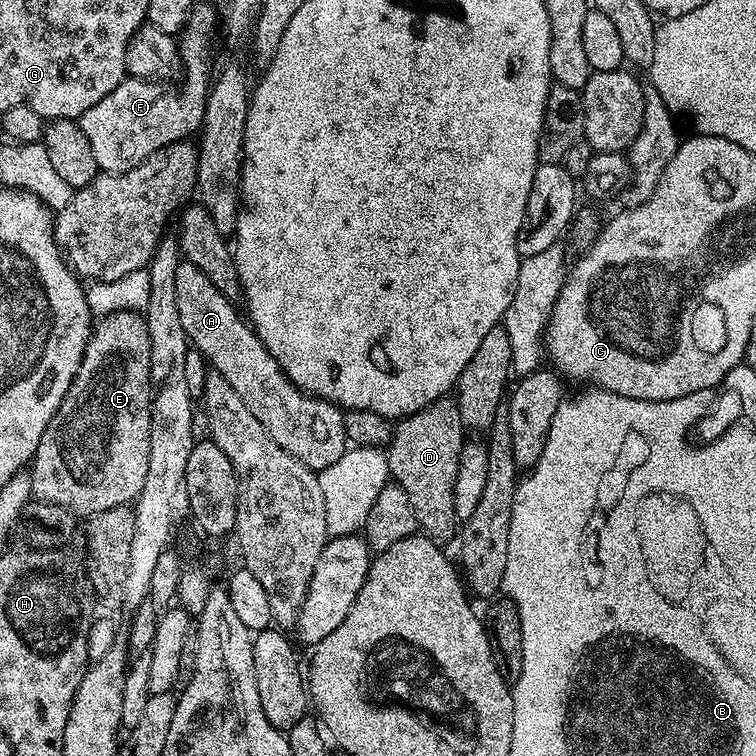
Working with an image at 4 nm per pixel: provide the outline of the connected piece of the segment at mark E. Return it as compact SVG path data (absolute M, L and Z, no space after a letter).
M139 311L114 312L97 319L88 337L88 345L84 347L82 362L78 366L76 376L68 391L68 397L60 403L54 418L50 418L48 428L38 442L38 450L32 458L30 471L32 473L32 494L37 501L57 504L68 509L80 518L100 516L113 508L119 510L131 505L140 495L142 486L146 482L146 470L150 466L150 430L152 429L152 375L150 374L150 334L148 321Z

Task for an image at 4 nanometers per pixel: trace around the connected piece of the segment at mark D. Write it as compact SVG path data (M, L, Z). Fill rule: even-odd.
M451 395L440 397L422 410L405 416L395 425L386 455L391 479L406 490L419 531L437 542L457 535L458 521L454 510L454 478L466 443L464 419Z

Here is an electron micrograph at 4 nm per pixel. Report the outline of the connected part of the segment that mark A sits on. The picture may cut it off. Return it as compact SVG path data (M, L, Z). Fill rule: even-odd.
M187 262L179 264L174 274L174 298L178 302L178 315L182 321L182 330L186 330L188 335L189 345L204 355L210 367L218 370L218 374L222 374L226 382L234 386L238 398L242 398L242 402L246 402L246 410L250 410L250 414L254 414L254 418L262 422L266 434L270 434L270 438L274 438L274 442L278 442L278 446L282 446L286 454L294 454L298 462L317 474L326 466L334 466L334 462L338 462L338 458L342 458L342 454L350 447L341 409L328 400L306 394L296 387L292 379L280 369L276 359L264 349L264 344L256 337L251 323L241 313L241 317L236 313L237 305L223 296L218 286L214 286L214 282L210 282L210 278L206 278L206 274L198 270L198 266Z

